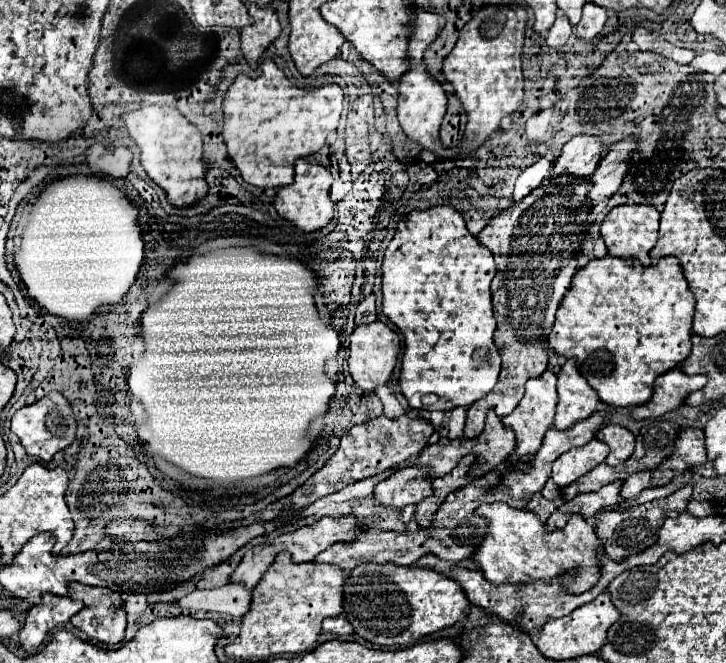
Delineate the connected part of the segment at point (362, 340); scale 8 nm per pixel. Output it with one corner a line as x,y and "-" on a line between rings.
376,320
372,324
356,326
354,332
350,334
350,356
348,356
348,366
354,382
366,392
386,384
396,366
398,352
400,352
400,338
388,324

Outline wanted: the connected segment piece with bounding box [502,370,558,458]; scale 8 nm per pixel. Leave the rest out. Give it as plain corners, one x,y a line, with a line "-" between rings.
546,370
542,376
538,378
532,378
526,382
526,394
524,398
520,400
520,404
516,406
516,410
502,418
504,426
510,426
516,434
516,454
520,458
532,458
538,448
542,446
542,438
546,434
548,428
552,428
552,422
554,422
554,408
556,408
556,376
552,370

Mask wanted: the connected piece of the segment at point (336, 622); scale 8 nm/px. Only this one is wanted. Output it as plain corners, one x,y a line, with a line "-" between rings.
336,616
336,618
326,618
324,620
324,632
332,632
332,634
352,634
354,628
352,628
352,624
344,616

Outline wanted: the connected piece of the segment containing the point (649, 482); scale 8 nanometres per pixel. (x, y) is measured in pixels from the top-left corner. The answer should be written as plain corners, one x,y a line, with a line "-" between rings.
638,472
638,474
632,474
628,480
624,480
620,488
620,496
624,500
638,498
640,492
646,488
656,488
656,482
652,480
652,472

